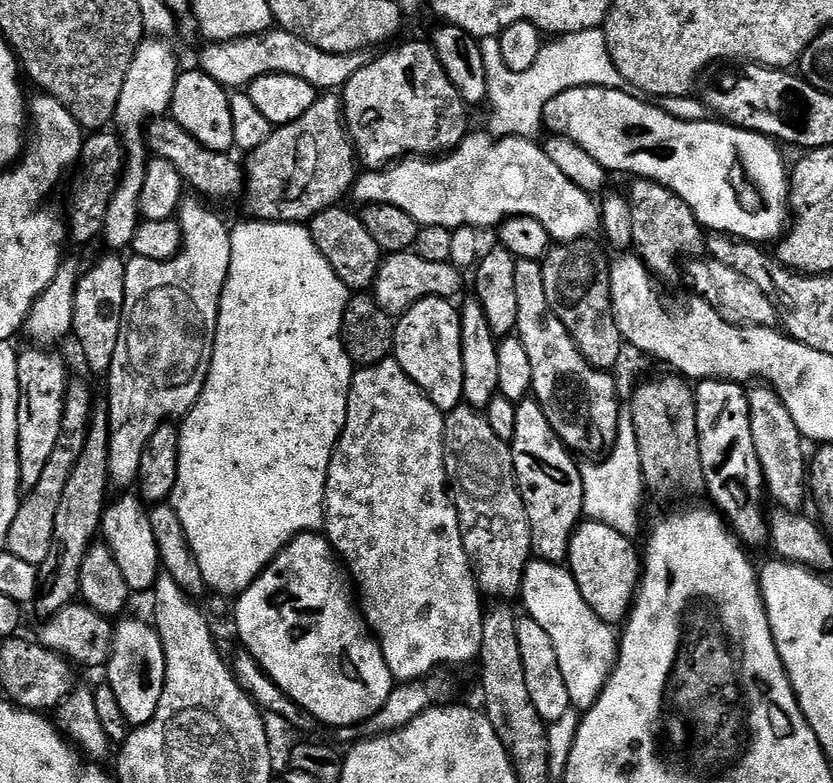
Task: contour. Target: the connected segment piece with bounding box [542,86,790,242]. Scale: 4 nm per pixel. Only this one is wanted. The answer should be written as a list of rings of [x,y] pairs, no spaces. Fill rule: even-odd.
[[[616,86],[571,88],[545,106],[542,120],[557,128],[561,137],[584,150],[604,168],[605,173],[625,172],[628,178],[653,180],[671,188],[672,193],[690,206],[696,221],[709,233],[725,232],[740,240],[760,242],[756,240],[775,241],[785,231],[784,219],[790,216],[790,168],[784,165],[781,149],[773,141],[727,122],[687,124],[684,120],[675,120],[664,112],[652,112],[650,105],[643,104],[648,102],[635,95],[627,96],[618,89]]]

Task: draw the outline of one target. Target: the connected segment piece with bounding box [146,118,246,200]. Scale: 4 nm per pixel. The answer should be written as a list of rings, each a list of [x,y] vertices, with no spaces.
[[[156,118],[147,125],[146,145],[147,151],[153,157],[170,162],[170,166],[174,166],[174,170],[178,170],[178,174],[184,179],[185,185],[189,189],[197,188],[201,197],[213,196],[216,200],[228,200],[231,196],[236,196],[239,192],[241,195],[245,191],[245,169],[241,165],[239,168],[231,160],[231,155],[204,148],[171,118]]]

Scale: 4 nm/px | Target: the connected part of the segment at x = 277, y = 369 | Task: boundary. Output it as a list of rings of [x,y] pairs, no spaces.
[[[251,222],[252,224],[240,224],[237,228],[233,227],[230,232],[230,268],[228,277],[224,282],[224,289],[220,295],[220,308],[216,313],[216,322],[214,331],[210,336],[210,359],[208,361],[208,377],[202,386],[202,394],[198,398],[198,402],[183,417],[182,423],[179,425],[180,445],[176,447],[176,484],[172,487],[170,497],[170,506],[175,510],[178,522],[184,531],[184,537],[188,539],[188,549],[192,552],[195,571],[200,571],[200,576],[213,588],[216,592],[221,592],[224,596],[235,597],[237,594],[244,592],[257,580],[264,572],[265,568],[272,563],[273,558],[277,556],[290,541],[295,540],[297,536],[305,534],[316,534],[324,528],[324,487],[326,486],[326,478],[328,477],[328,467],[330,466],[330,458],[332,451],[336,448],[336,444],[340,441],[340,435],[344,429],[346,422],[346,406],[348,405],[348,391],[352,385],[352,374],[354,365],[351,358],[346,354],[346,350],[340,341],[340,327],[342,326],[342,314],[346,310],[350,299],[350,290],[338,278],[338,274],[334,274],[334,270],[330,266],[330,262],[326,262],[326,258],[318,250],[318,246],[314,242],[311,231],[302,224],[277,224],[275,222]]]

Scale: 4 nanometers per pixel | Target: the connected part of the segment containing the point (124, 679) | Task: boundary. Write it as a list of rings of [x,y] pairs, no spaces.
[[[132,618],[132,648],[110,648],[107,672],[112,696],[116,699],[121,714],[132,726],[150,722],[154,718],[154,710],[158,710],[158,702],[164,689],[163,683],[157,679],[164,675],[164,651],[160,634],[151,623],[143,624],[142,619]]]

